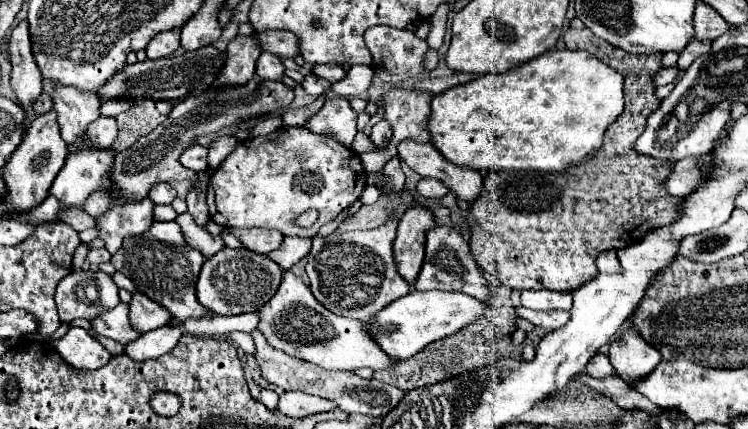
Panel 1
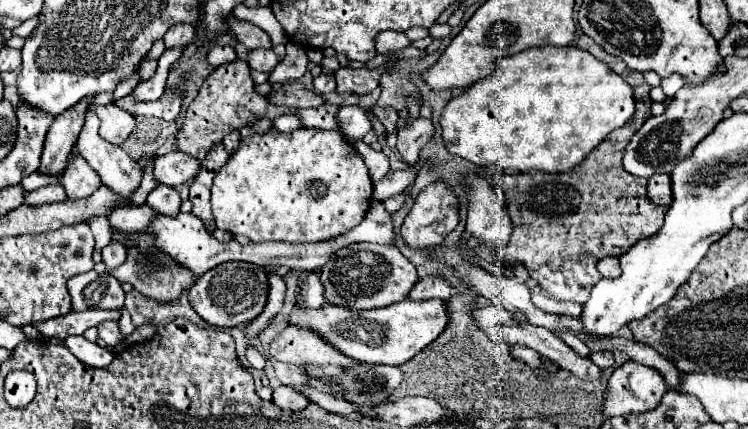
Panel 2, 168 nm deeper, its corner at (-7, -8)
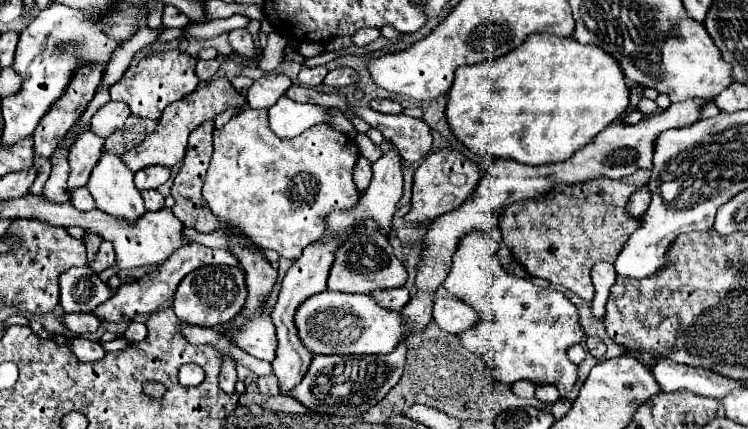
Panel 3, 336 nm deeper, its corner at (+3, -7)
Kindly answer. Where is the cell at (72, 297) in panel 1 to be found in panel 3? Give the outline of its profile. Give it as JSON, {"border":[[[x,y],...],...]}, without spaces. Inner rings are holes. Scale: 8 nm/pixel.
{"border":[[[88,266],[70,268],[60,276],[60,306],[64,312],[92,312],[112,296],[110,288]]]}

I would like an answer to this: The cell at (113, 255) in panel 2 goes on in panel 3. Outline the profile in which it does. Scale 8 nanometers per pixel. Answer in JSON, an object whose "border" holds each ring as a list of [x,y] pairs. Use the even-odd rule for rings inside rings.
{"border":[[[102,242],[100,250],[96,254],[96,260],[92,262],[92,270],[100,274],[102,270],[110,268],[112,264],[114,264],[114,246],[110,242]]]}

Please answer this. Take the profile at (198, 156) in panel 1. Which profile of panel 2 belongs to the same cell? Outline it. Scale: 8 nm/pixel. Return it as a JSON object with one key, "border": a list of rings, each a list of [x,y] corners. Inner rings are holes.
{"border":[[[172,151],[154,159],[154,179],[168,187],[178,187],[196,177],[196,169],[200,169],[200,161],[184,155],[180,151]]]}

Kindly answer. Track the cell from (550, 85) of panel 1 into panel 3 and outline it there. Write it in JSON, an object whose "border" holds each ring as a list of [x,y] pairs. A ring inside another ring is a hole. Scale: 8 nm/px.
{"border":[[[530,34],[518,50],[512,50],[494,62],[478,62],[474,66],[458,68],[444,114],[452,134],[470,152],[542,166],[570,158],[578,148],[592,142],[592,138],[612,124],[626,108],[628,86],[614,58],[602,54],[598,46],[582,46],[572,38]]]}

